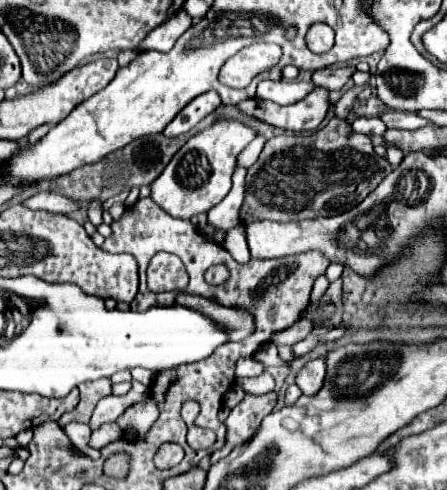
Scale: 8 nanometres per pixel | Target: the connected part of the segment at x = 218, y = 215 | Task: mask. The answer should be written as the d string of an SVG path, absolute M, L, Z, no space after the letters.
M239 167L233 173L233 187L227 193L227 197L217 203L211 211L209 211L209 225L217 227L217 229L231 229L235 225L239 225L239 207L243 203L243 193L245 193L245 173L247 169Z

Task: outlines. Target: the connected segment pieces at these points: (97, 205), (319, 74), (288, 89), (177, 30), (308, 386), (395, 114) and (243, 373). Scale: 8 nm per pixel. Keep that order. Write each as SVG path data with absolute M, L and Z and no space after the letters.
M93 199L93 201L89 203L87 211L89 211L89 221L91 221L93 225L99 225L99 223L101 223L101 213L103 213L103 203L97 201L97 199Z
M327 67L327 69L317 69L313 73L313 83L315 85L327 85L327 89L343 89L343 85L351 79L353 67Z
M261 81L257 85L257 97L261 99L269 99L269 101L275 101L279 105L289 105L289 103L295 103L299 101L299 95L303 93L309 93L315 85L309 81L295 81L295 83L287 83L287 81Z
M179 9L167 23L155 27L155 31L151 31L143 43L141 43L141 51L149 51L149 49L157 49L157 51L169 51L175 41L191 27L191 17L185 9Z
M313 359L301 369L295 383L303 391L303 395L315 395L321 389L321 385L325 381L325 375L327 375L325 359Z
M387 111L381 115L381 121L387 127L395 127L395 129L419 129L421 125L429 125L429 119L423 119L415 113L401 113L401 111Z
M247 357L247 359L239 359L237 361L237 377L257 377L265 371L265 365L259 363L255 357Z

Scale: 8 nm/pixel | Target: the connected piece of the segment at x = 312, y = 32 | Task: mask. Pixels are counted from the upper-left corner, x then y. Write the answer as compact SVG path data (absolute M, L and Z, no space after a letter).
M315 23L307 33L307 45L313 53L325 53L333 47L333 29L323 23Z

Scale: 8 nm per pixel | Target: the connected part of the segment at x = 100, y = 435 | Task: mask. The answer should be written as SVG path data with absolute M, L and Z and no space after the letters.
M105 423L105 425L101 425L99 429L93 431L89 445L95 447L95 449L101 449L103 445L115 441L117 437L121 437L121 429L119 429L119 425L117 425L117 423Z

